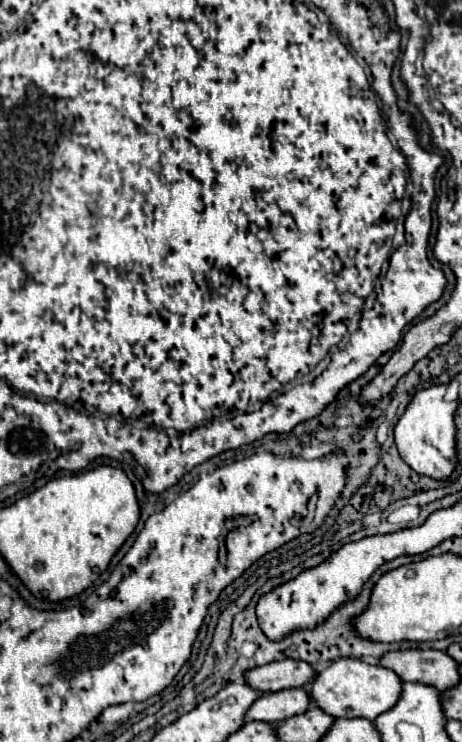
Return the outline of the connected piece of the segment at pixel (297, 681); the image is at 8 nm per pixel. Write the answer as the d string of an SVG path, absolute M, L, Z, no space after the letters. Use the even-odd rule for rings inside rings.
M280 660L268 666L256 666L256 670L246 670L244 680L248 686L260 692L278 692L286 688L298 688L312 682L314 670L302 660Z

